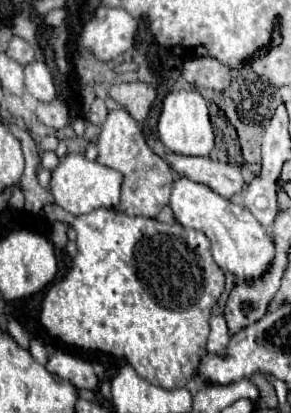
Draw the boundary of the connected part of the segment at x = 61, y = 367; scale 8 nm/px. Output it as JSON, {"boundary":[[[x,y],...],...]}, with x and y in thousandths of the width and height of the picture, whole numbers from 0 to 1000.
{"boundary":[[[206,845],[172,850],[172,855],[179,860],[158,874],[165,903],[199,908],[206,918],[241,923],[241,927],[254,927],[275,942],[330,947],[337,913],[323,908],[323,893],[316,893],[316,884],[296,869],[241,860],[241,855],[213,855]]]}

